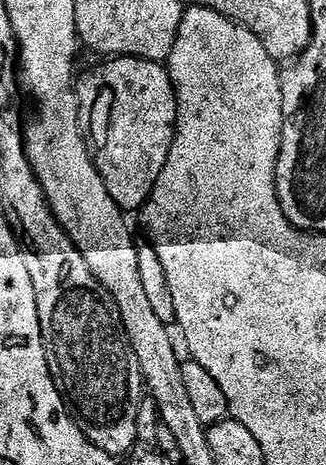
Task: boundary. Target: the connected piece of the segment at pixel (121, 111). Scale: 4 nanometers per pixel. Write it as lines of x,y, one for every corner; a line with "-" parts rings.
117,55
80,76
77,102
87,116
87,139
97,168
113,198
140,200
165,164
177,125
177,89
168,66
141,55

